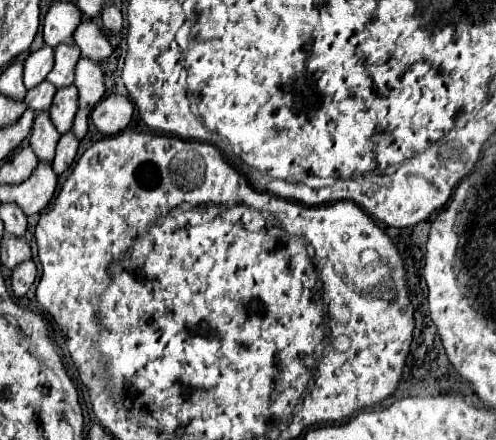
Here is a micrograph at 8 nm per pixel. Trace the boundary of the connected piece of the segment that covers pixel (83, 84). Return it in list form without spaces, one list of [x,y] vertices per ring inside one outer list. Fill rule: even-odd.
[[[81,57],[75,67],[75,87],[79,89],[79,111],[73,121],[73,131],[77,139],[83,139],[89,129],[89,115],[105,93],[99,63]]]

